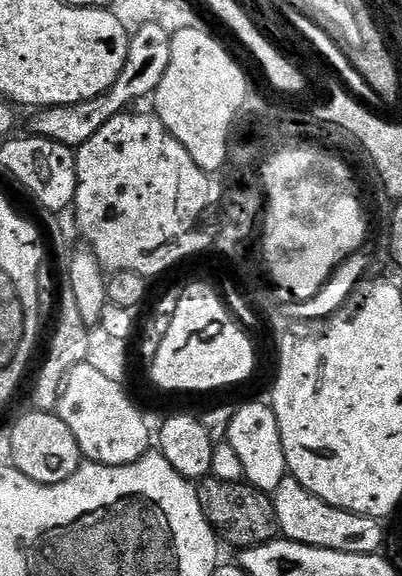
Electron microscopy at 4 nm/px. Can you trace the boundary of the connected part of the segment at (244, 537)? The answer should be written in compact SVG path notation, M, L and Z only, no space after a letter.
M210 476L198 483L197 495L204 516L212 524L213 530L217 531L224 543L226 541L237 550L261 546L273 541L280 533L272 497L243 480L231 482Z

